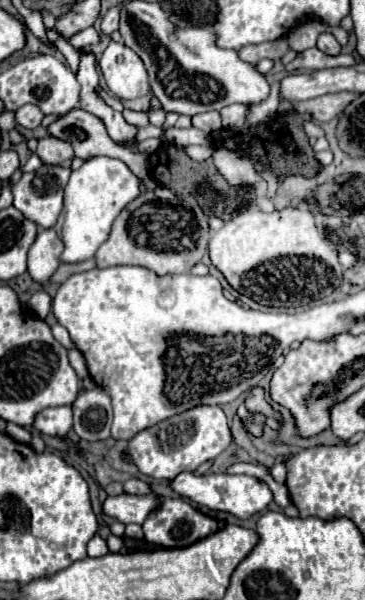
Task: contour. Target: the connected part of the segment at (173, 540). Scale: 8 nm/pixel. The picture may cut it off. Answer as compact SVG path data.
M165 498L161 510L143 522L143 532L149 544L163 548L183 548L213 534L217 520L195 514L195 508L185 500Z

